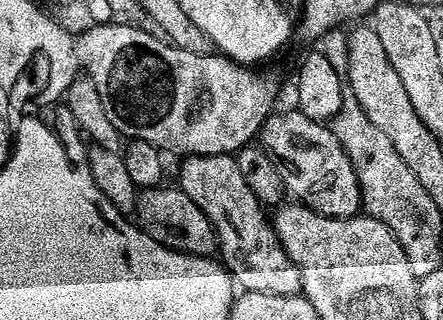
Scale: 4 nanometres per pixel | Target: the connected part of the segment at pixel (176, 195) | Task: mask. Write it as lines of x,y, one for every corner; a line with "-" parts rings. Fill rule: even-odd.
179,188
145,189
137,197
134,211
135,221
145,234
149,234
158,244
179,254
189,254
195,258
212,258
217,253
216,230
207,216
-
137,218
137,219
136,219

